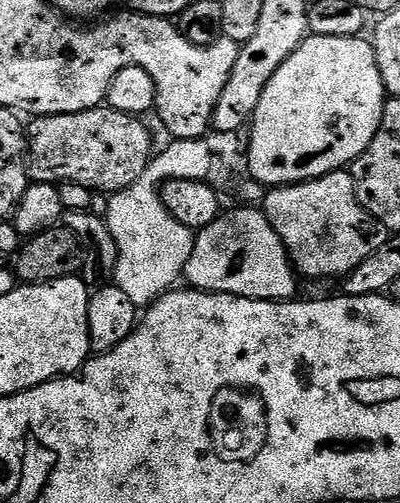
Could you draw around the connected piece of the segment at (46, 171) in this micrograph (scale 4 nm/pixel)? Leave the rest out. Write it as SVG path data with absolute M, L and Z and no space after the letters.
M105 104L75 114L35 117L31 122L34 122L28 126L28 178L31 183L75 182L99 194L118 194L140 180L155 149L150 130L141 117L116 112Z

